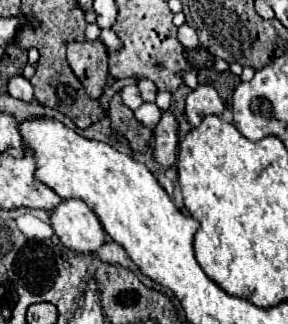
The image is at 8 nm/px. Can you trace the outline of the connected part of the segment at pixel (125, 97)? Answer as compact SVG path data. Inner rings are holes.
M128 85L128 87L122 87L122 101L132 109L136 111L144 101L142 101L142 95L140 95L140 89L138 85Z

